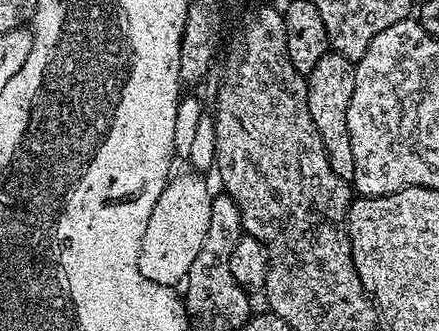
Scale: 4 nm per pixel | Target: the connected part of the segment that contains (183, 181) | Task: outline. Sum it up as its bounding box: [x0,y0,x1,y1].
[139,173,215,287]

